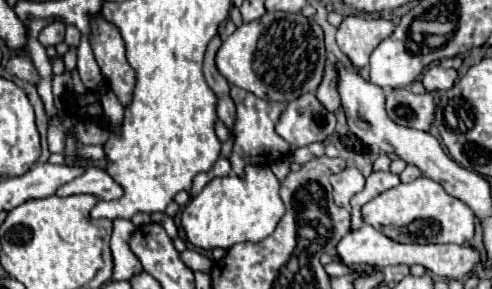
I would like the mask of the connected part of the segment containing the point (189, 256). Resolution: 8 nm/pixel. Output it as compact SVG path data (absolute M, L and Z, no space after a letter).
M186 249L182 253L182 261L192 269L192 271L202 271L202 273L210 273L214 261L198 251L192 251L192 249Z

